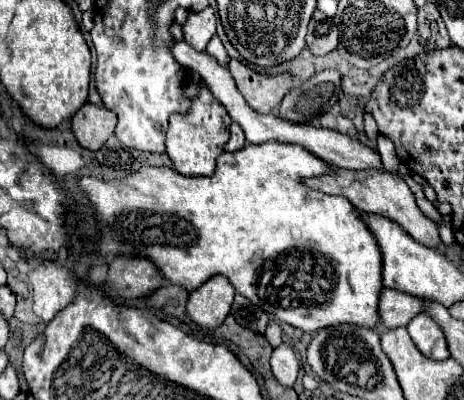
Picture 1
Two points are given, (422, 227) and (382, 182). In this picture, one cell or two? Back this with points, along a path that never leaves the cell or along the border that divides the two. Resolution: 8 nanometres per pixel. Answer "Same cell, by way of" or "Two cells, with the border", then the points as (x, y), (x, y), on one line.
Same cell, by way of (410, 212)

